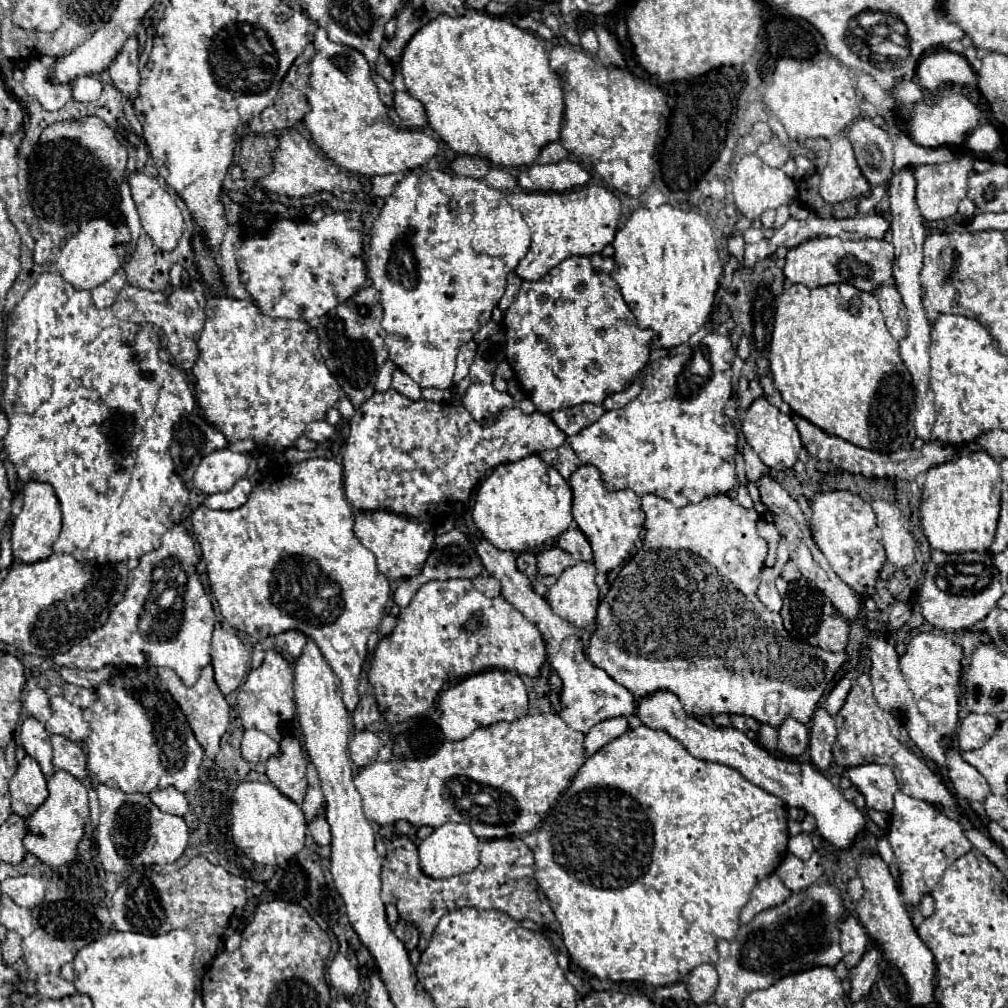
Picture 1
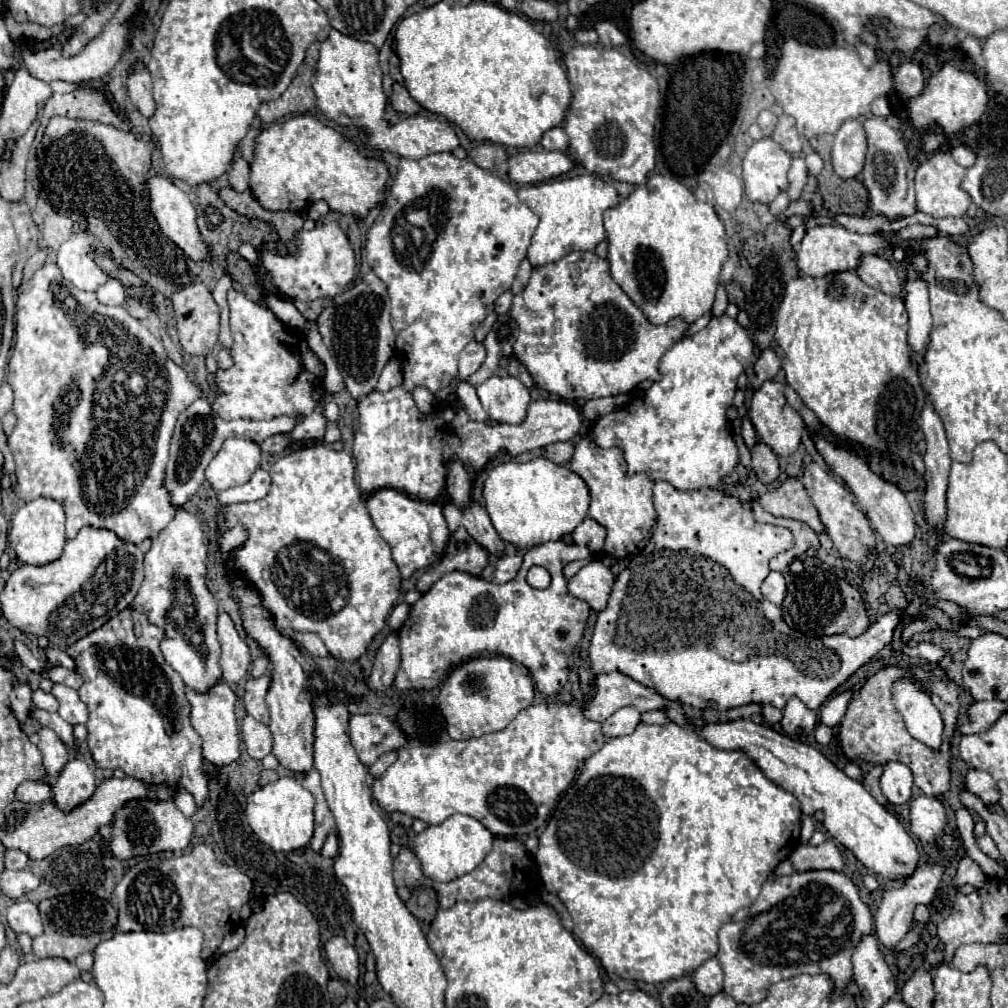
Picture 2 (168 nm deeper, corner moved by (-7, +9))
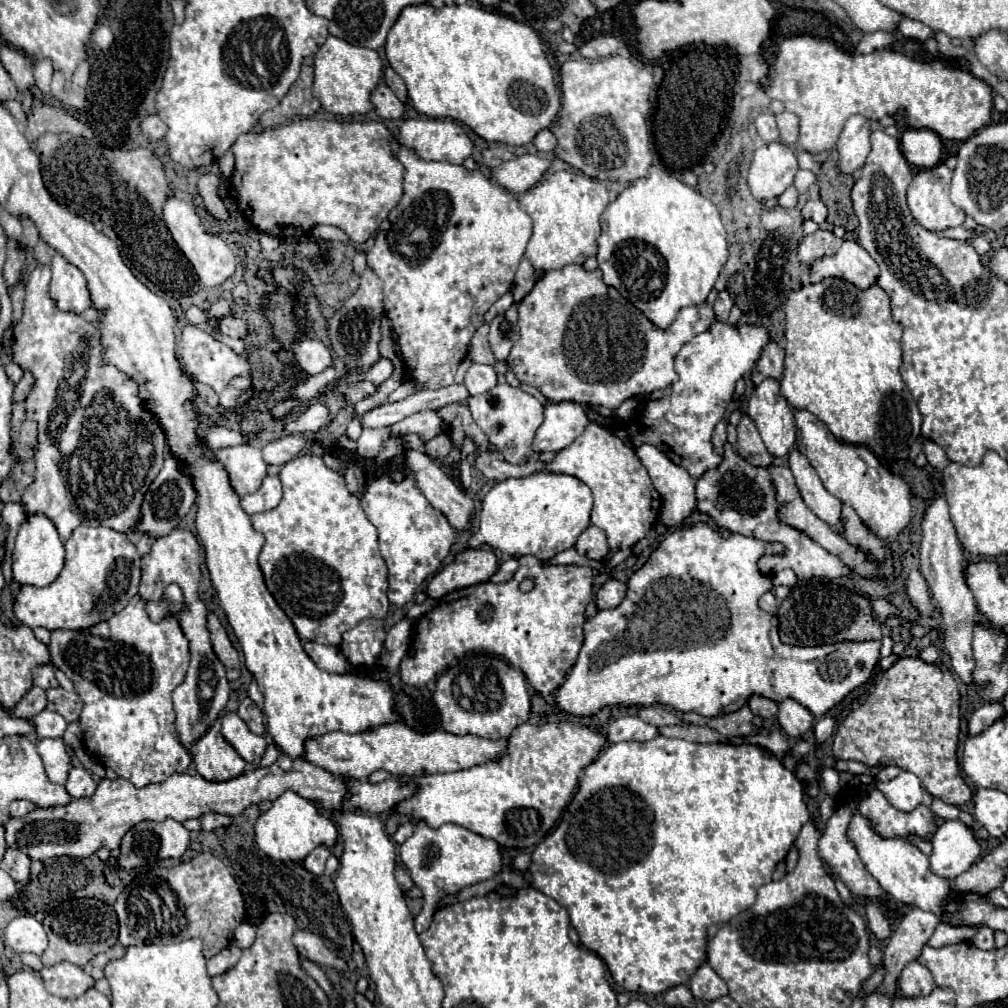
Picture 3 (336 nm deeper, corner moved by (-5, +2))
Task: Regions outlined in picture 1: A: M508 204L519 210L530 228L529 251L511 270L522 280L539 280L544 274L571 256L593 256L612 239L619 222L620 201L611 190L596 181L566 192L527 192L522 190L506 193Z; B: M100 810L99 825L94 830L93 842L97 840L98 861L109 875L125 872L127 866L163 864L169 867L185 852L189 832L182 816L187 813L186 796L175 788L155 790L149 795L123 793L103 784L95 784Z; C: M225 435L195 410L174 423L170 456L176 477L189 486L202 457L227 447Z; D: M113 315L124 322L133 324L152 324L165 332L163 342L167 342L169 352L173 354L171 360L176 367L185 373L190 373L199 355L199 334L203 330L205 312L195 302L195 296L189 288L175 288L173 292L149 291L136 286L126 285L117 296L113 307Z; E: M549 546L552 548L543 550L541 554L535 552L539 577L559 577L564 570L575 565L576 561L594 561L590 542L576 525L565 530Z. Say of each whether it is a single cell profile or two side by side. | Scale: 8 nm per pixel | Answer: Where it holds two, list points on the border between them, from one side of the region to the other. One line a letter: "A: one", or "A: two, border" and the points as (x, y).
A: one
B: two, border (148, 795), (161, 810), (181, 817)
C: one
D: one
E: two, border (553, 543), (564, 549), (575, 561)

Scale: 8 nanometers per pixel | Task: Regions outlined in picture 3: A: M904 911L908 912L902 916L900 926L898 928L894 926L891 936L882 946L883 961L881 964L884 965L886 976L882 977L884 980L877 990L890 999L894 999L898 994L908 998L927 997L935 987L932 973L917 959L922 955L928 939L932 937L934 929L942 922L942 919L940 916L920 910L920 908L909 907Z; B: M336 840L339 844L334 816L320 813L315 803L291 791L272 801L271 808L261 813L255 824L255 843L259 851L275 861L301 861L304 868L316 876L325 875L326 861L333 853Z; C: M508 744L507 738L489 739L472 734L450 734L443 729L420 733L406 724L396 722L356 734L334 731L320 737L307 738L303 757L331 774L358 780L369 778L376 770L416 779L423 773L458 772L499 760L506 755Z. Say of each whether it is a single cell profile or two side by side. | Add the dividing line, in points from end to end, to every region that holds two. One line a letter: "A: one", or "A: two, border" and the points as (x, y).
A: two, border (916, 959), (913, 959), (901, 970), (897, 981), (899, 993)
B: two, border (332, 850), (326, 845), (317, 845), (303, 858), (302, 862)
C: one

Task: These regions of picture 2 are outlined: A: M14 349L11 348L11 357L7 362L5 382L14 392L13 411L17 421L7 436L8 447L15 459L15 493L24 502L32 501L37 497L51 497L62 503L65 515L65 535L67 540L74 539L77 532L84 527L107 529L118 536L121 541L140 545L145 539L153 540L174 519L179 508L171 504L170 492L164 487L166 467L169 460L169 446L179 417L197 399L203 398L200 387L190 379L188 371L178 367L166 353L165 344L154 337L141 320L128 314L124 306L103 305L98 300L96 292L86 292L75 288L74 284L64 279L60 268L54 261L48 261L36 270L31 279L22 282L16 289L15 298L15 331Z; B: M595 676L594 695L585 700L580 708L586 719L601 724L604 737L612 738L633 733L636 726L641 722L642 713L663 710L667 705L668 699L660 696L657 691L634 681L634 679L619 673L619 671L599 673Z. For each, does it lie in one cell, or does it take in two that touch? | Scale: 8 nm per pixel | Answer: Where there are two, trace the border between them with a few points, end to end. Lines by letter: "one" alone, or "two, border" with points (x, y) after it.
A: one
B: two, border (641, 713), (631, 705), (621, 706), (600, 723)

